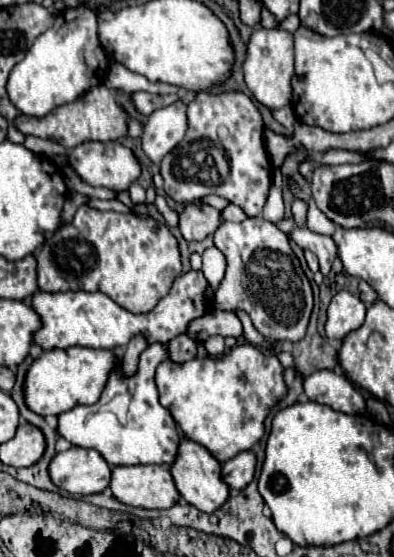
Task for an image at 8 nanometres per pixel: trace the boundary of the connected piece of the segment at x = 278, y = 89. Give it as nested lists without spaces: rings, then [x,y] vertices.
[[[255,29],[247,41],[247,55],[243,75],[253,97],[269,109],[279,109],[291,103],[291,77],[293,77],[293,35],[279,29]]]

